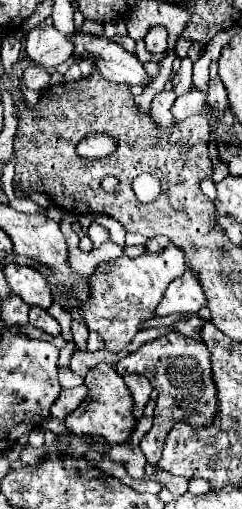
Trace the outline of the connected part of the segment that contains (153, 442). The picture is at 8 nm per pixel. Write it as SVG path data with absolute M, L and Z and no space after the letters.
M169 332L153 342L141 344L137 352L131 352L129 356L121 358L115 364L115 372L119 376L131 374L131 372L141 374L159 392L153 428L143 436L143 440L139 444L147 462L153 466L161 458L163 440L165 440L169 428L177 420L189 418L191 424L201 426L201 424L209 424L213 420L213 416L217 414L217 390L213 388L209 350L199 338L187 338L187 336L181 336L175 332Z

